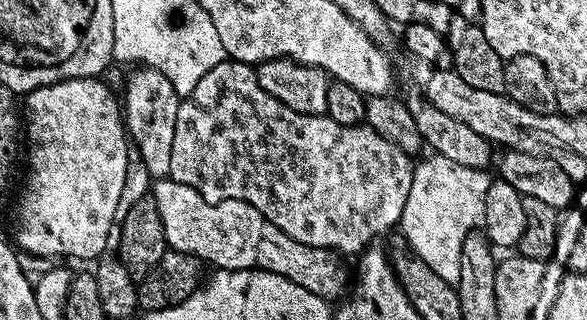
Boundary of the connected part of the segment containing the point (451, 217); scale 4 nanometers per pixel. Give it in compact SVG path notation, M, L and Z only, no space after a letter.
M439 153L430 157L413 167L411 192L407 192L407 204L403 204L399 230L413 253L423 256L443 280L455 284L459 280L463 240L484 223L484 200L491 178L484 169L455 164Z

